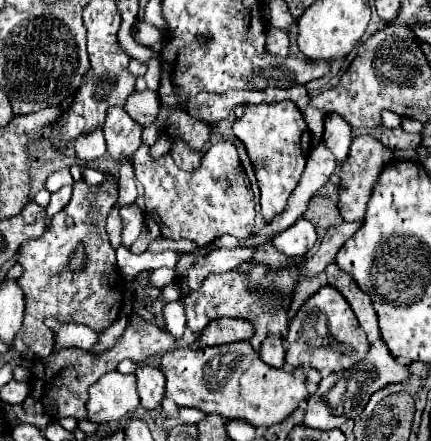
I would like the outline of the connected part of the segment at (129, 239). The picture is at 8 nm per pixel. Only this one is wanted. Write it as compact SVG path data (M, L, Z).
M124 213L124 231L122 231L124 247L130 249L130 245L138 239L142 225L144 225L144 217L140 217L140 213Z

